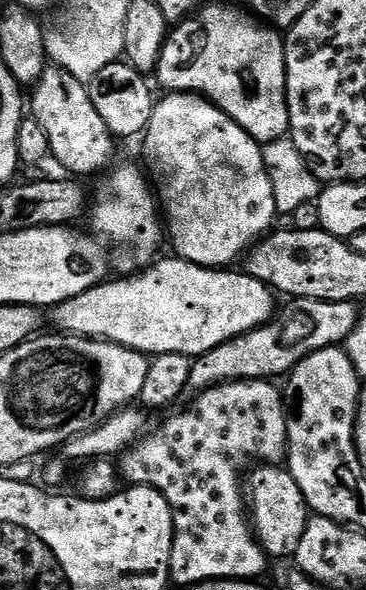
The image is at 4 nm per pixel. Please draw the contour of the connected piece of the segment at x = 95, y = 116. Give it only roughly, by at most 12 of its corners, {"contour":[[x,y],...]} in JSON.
{"contour":[[50,64],[28,106],[74,176],[111,165],[116,139],[89,89]]}

